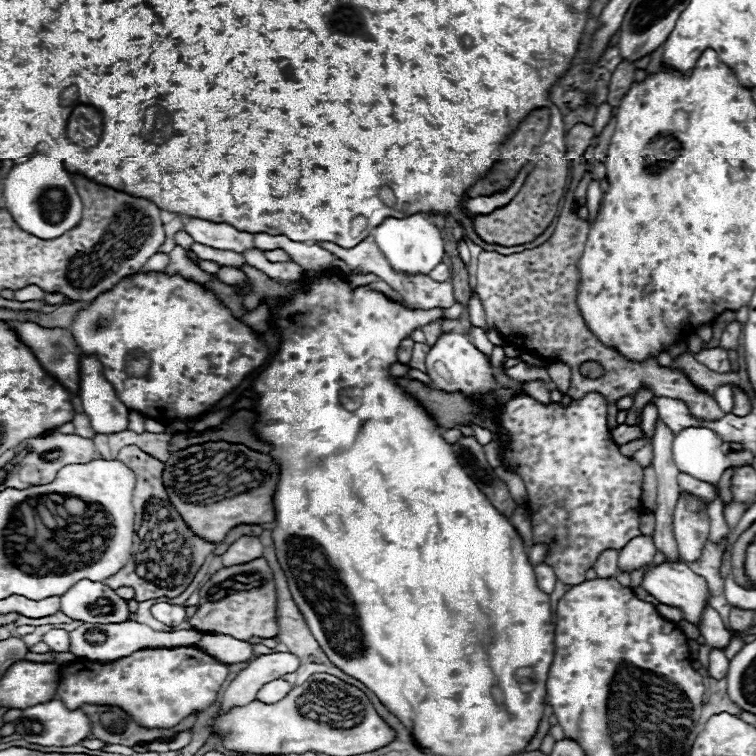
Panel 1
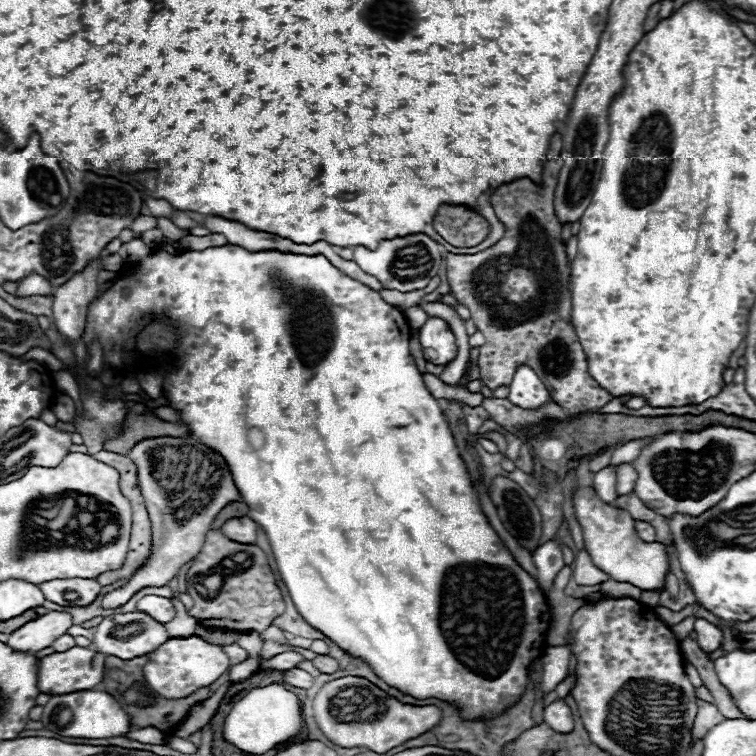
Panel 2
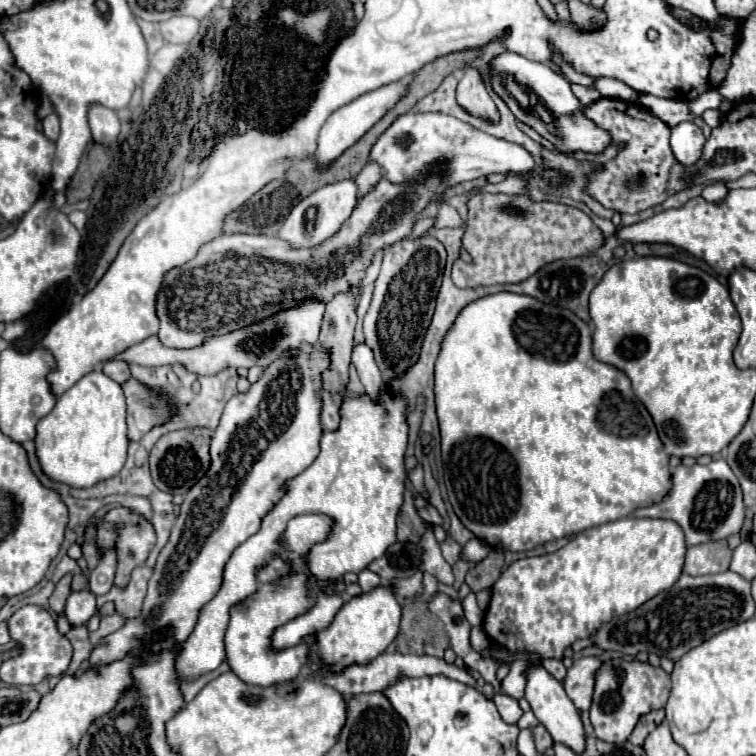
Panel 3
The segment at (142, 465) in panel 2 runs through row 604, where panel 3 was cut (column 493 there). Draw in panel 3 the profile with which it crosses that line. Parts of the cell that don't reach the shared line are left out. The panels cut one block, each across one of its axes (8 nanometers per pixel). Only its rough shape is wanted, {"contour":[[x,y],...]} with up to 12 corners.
{"contour":[[476,68],[464,70],[456,98],[472,116],[498,122]]}

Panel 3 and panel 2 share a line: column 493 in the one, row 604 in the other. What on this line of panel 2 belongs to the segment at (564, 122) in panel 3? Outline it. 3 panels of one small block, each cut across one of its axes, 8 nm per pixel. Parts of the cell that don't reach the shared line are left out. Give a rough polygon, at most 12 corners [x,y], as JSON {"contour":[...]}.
{"contour":[[92,578],[40,584],[46,600],[86,606],[100,594]]}

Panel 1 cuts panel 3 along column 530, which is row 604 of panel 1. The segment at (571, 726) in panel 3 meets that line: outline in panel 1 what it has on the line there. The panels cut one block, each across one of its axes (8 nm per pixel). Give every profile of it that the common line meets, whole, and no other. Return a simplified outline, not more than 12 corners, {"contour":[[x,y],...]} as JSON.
{"contour":[[664,562],[642,586],[700,624],[710,598],[706,580],[686,564]]}

